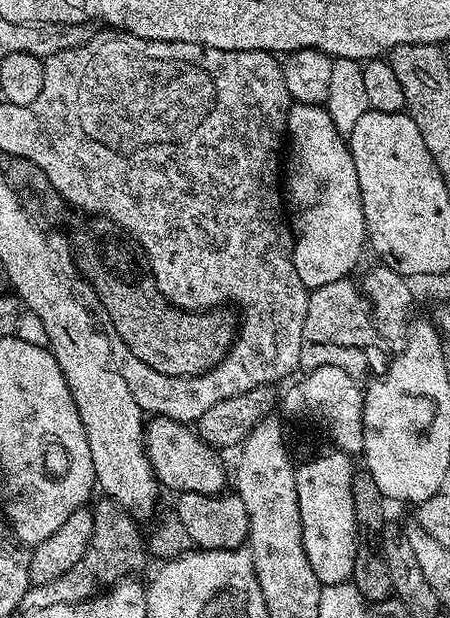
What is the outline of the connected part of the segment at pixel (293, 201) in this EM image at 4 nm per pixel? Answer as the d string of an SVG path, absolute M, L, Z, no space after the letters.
M301 103L291 104L290 114L286 120L285 136L288 138L288 153L290 149L290 162L284 165L284 201L288 206L289 216L292 218L292 236L294 239L294 262L296 263L296 275L300 275L300 283L308 291L324 287L324 283L336 283L345 281L351 276L350 272L358 265L362 257L362 248L365 250L368 245L366 236L366 224L364 223L364 207L360 199L360 179L356 179L356 163L350 154L350 146L347 138L336 129L329 111L322 105L303 105Z

